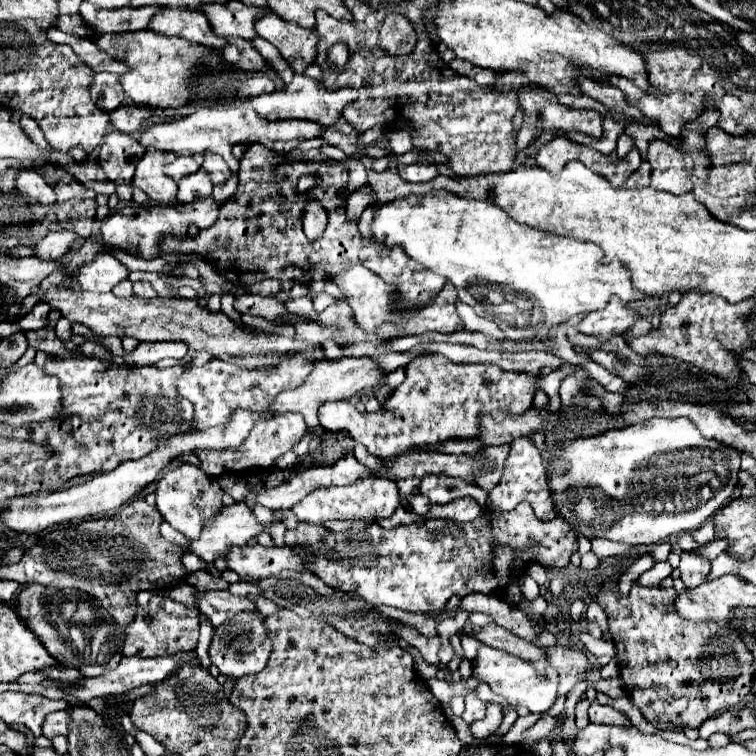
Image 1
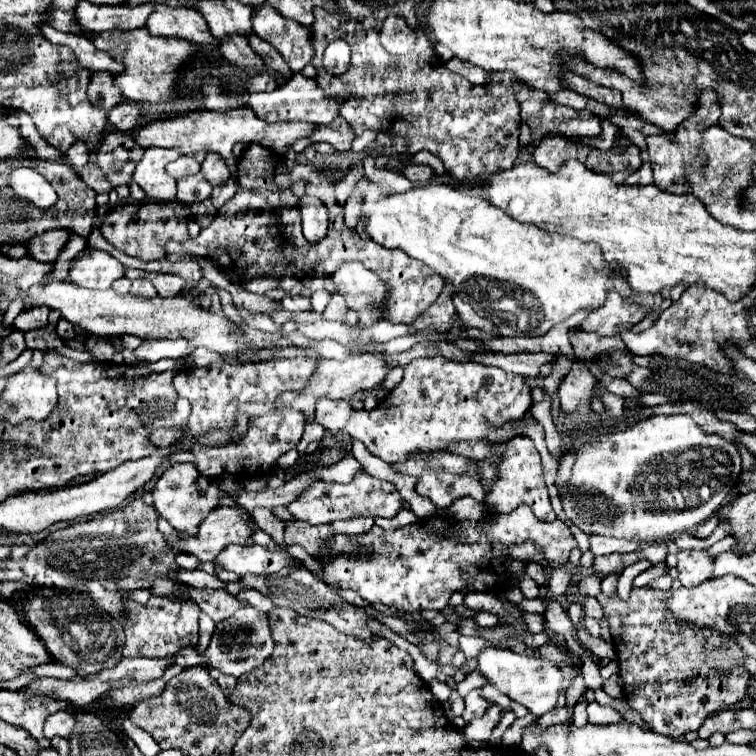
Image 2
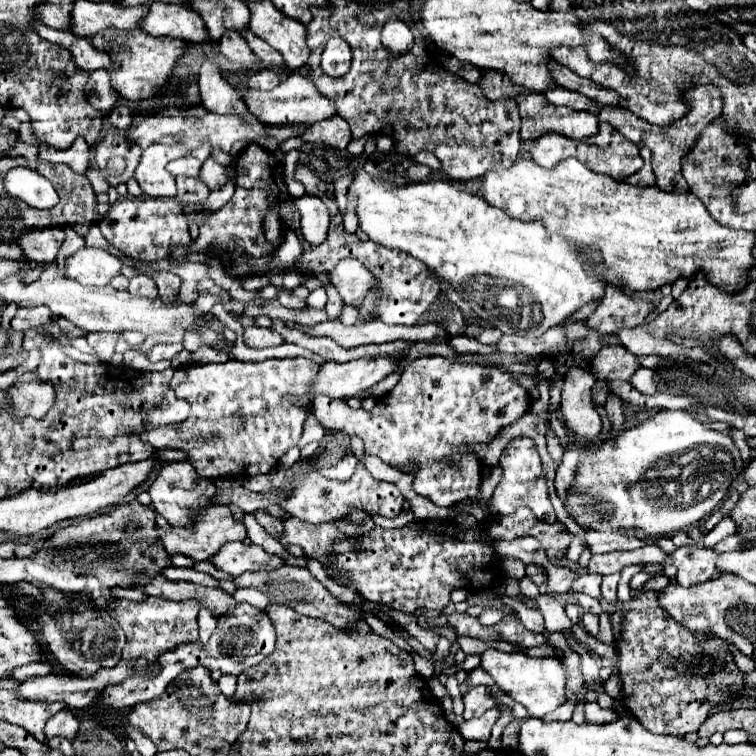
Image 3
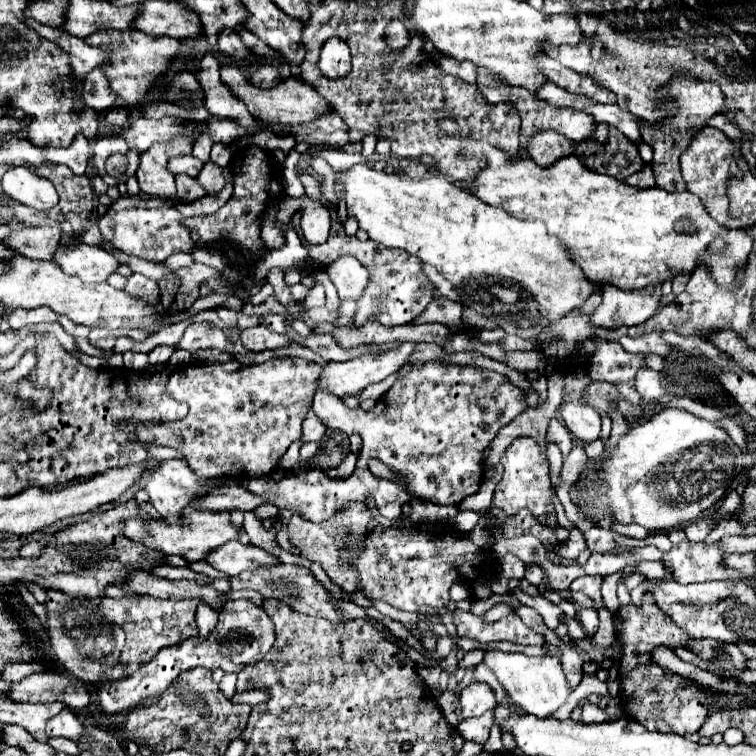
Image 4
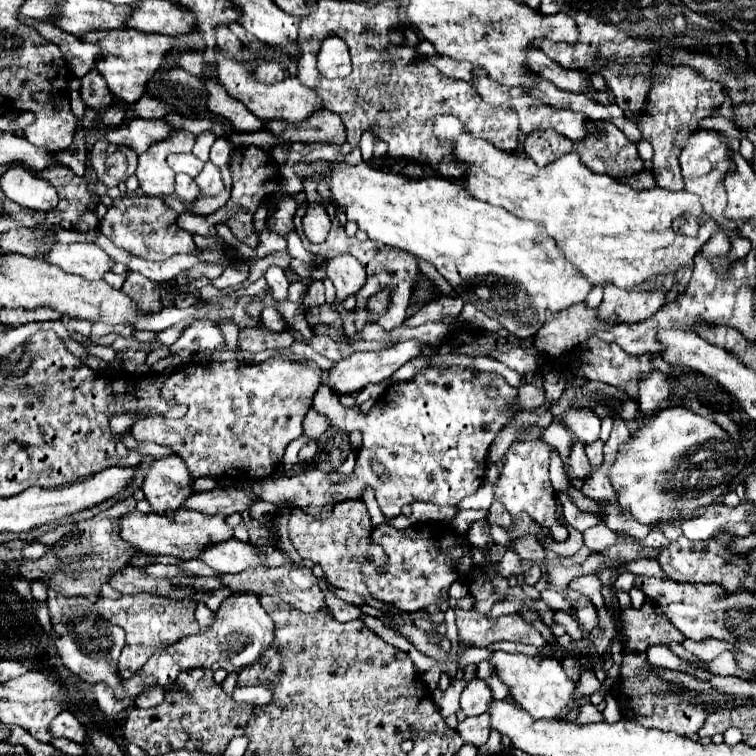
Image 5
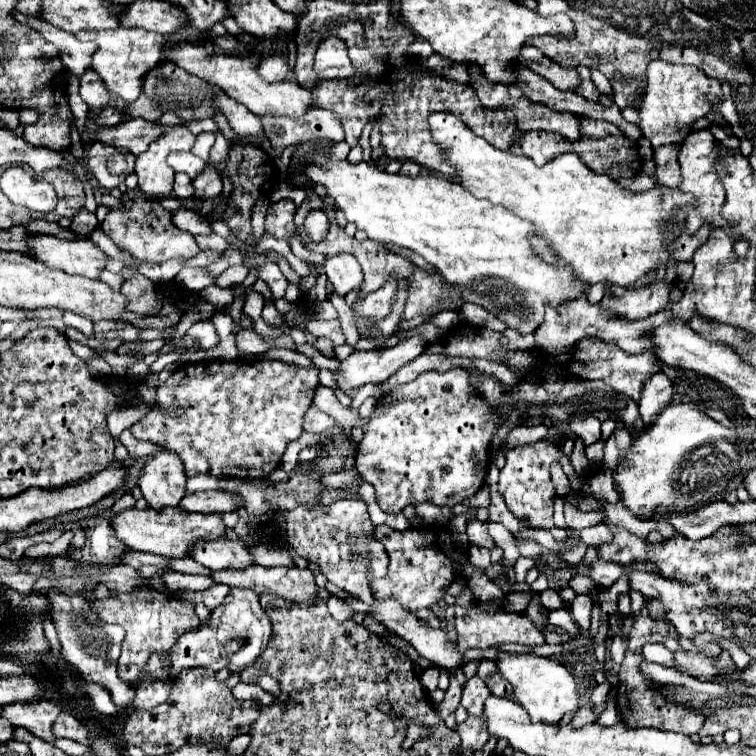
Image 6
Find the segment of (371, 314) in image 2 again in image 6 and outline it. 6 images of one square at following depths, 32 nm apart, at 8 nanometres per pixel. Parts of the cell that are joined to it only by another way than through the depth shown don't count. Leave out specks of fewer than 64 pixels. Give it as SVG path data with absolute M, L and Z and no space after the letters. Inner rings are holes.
M336 254L336 256L328 258L324 264L324 270L326 270L326 276L332 282L334 290L340 296L346 296L350 290L360 288L364 282L362 268L352 254Z

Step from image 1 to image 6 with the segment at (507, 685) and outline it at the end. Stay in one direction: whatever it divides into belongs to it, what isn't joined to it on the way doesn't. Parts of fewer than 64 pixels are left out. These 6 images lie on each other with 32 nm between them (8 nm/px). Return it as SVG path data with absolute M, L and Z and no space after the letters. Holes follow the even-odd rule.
M506 654L496 656L496 666L502 678L512 684L516 702L530 714L532 722L558 724L570 712L576 712L586 704L586 696L578 692L576 678L554 658L542 658L536 654Z

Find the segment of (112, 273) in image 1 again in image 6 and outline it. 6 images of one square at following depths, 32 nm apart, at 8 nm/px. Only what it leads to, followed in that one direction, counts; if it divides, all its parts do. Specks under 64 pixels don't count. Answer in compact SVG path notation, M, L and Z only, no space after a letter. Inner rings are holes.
M40 234L34 238L28 238L28 244L32 246L36 260L40 260L50 268L60 268L66 274L80 274L84 278L96 280L106 266L106 254L98 246L94 246L92 240L60 240L50 234Z

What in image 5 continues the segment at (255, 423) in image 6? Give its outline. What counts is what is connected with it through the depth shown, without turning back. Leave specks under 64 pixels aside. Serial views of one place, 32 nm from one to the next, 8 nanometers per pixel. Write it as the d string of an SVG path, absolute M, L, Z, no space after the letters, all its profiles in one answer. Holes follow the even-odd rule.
M274 356L260 364L242 364L238 360L230 362L210 362L210 364L188 364L184 370L172 372L162 388L162 398L186 404L188 412L180 420L170 420L162 416L150 416L138 420L132 426L132 436L138 442L150 440L172 448L184 462L192 476L210 478L244 478L260 480L274 474L278 468L286 446L302 436L302 420L312 406L312 396L320 386L322 368L316 362L302 364L288 360L284 356Z

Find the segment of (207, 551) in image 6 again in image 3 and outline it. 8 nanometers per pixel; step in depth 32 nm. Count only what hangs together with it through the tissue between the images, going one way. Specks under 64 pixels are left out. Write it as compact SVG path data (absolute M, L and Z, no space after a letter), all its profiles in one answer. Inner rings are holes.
M230 542L220 550L212 564L228 574L240 576L244 572L256 572L256 570L276 570L284 566L284 560L278 554L268 554L264 548L256 544L242 544L242 542Z

